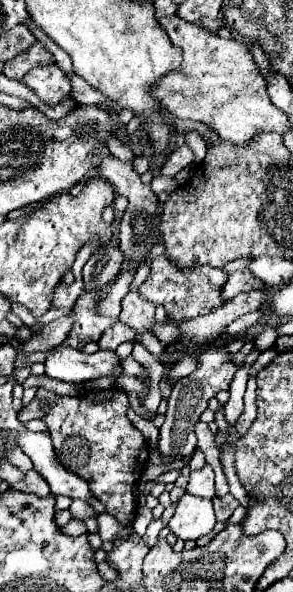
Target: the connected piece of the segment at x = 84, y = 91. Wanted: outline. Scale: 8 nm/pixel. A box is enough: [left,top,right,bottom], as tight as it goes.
[69,74,108,106]

